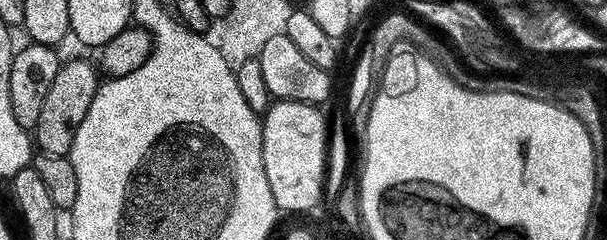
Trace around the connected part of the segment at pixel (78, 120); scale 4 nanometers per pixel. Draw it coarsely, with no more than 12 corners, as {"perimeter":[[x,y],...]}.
{"perimeter":[[64,59],[41,101],[33,140],[70,153],[100,81],[89,61]]}

